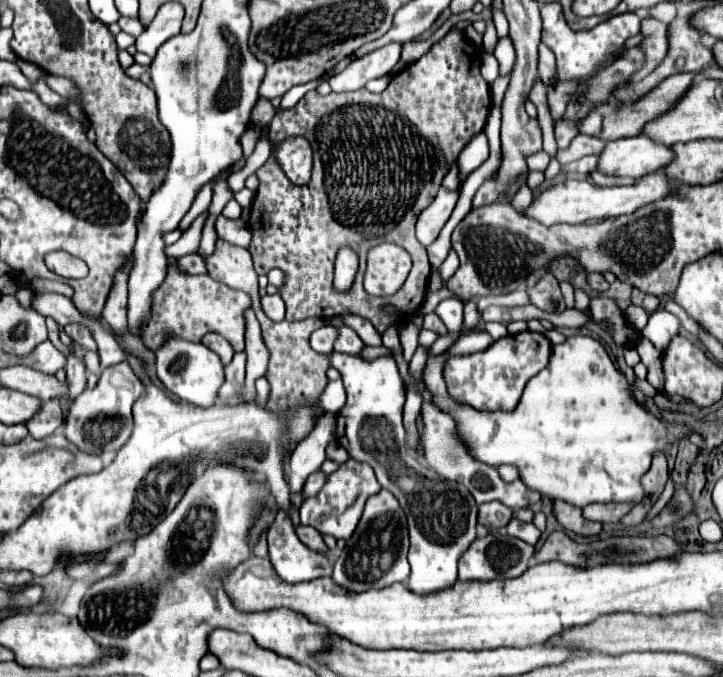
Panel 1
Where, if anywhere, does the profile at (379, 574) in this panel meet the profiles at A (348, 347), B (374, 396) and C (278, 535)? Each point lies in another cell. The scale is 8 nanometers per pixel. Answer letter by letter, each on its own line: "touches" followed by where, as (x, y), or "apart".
A: apart
B: touches (399, 506)
C: touches (332, 567)

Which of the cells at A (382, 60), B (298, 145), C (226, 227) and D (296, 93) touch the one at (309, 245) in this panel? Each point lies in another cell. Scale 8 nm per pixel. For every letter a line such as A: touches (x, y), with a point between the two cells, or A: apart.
A: touches (347, 91)
B: touches (283, 170)
C: touches (250, 234)
D: touches (297, 101)

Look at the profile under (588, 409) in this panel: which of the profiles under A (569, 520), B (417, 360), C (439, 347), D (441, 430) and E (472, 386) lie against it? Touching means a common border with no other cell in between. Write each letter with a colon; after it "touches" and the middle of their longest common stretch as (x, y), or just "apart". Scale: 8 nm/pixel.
A: touches (567, 502)
B: touches (424, 368)
C: touches (435, 355)
D: touches (460, 436)
E: touches (472, 406)

